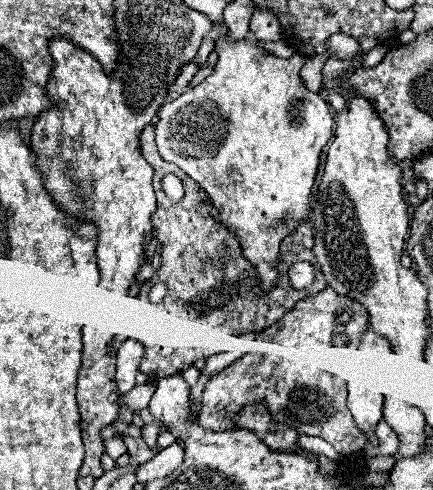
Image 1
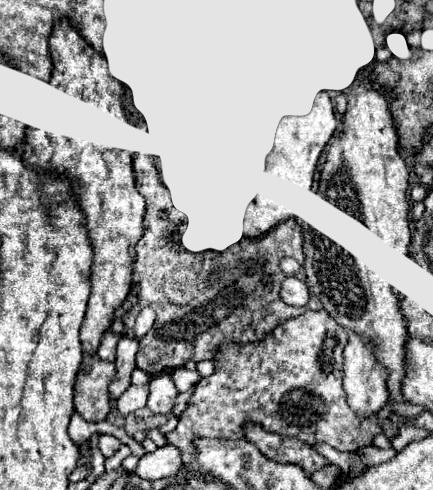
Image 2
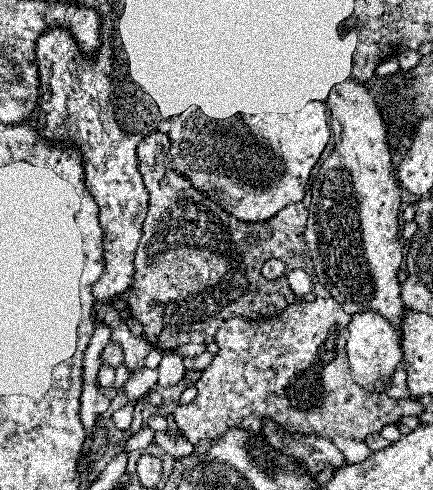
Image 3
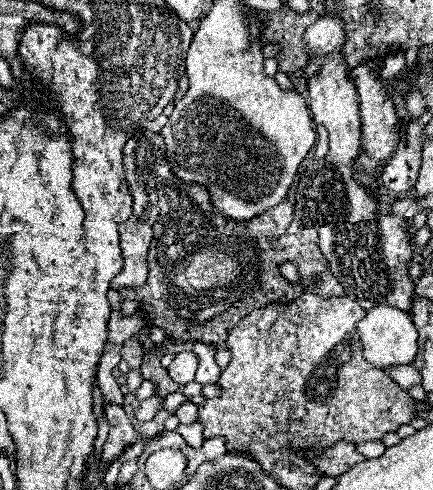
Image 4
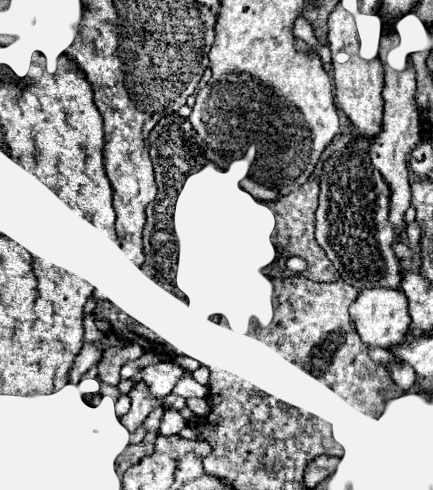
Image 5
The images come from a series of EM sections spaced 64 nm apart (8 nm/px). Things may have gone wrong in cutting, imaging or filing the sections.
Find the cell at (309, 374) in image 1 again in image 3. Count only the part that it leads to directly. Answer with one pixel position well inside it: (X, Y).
(293, 369)

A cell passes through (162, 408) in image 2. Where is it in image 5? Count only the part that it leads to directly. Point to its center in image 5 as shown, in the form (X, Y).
(161, 377)

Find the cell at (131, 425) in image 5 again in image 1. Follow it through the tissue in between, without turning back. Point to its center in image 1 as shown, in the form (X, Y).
(115, 448)

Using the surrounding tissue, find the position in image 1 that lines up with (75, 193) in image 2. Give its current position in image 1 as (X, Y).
(87, 165)

